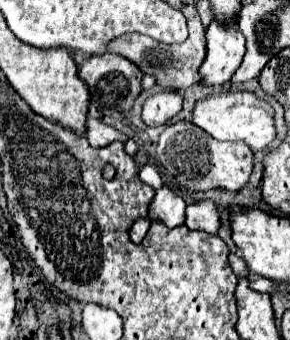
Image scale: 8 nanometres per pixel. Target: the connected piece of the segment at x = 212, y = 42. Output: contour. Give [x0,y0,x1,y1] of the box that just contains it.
[201,18,245,86]

